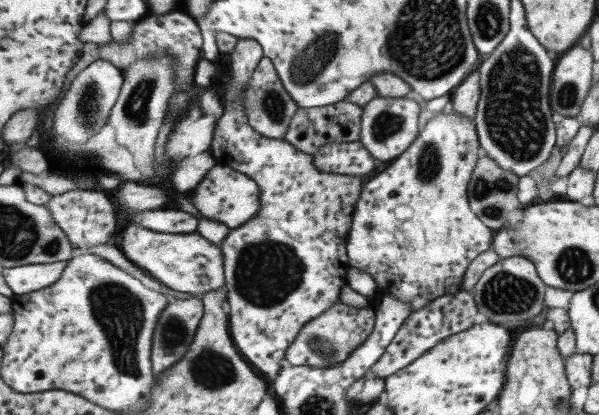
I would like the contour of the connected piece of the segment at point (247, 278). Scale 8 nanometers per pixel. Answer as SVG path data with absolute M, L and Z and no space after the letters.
M239 38L236 49L229 55L233 78L229 83L228 104L223 118L217 123L215 141L209 153L217 164L232 167L253 178L262 192L262 210L246 225L232 230L220 246L225 257L232 337L248 363L270 383L274 383L279 369L287 363L287 351L299 337L300 330L341 300L348 272L352 268L347 250L348 234L366 179L362 176L324 173L316 168L312 154L300 151L288 140L263 136L251 126L243 99L249 81L264 56L262 44L250 38Z

